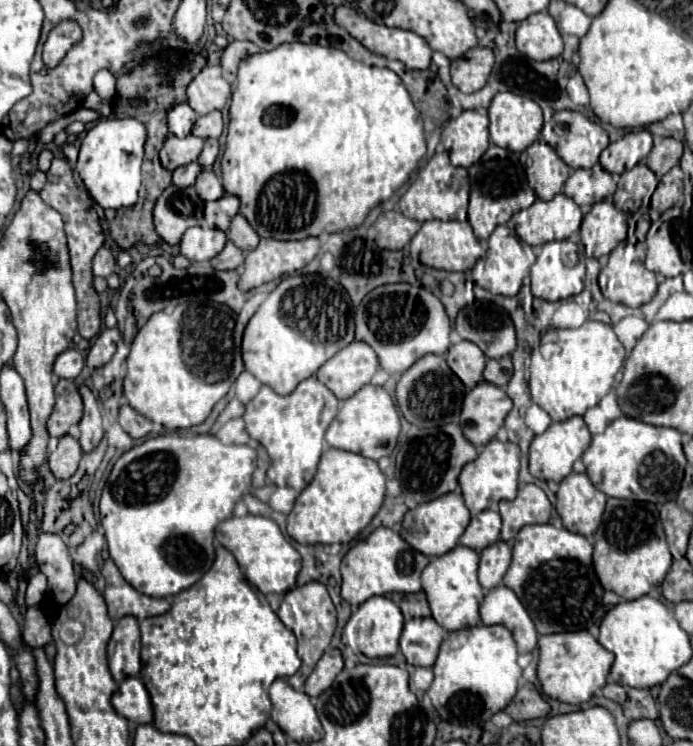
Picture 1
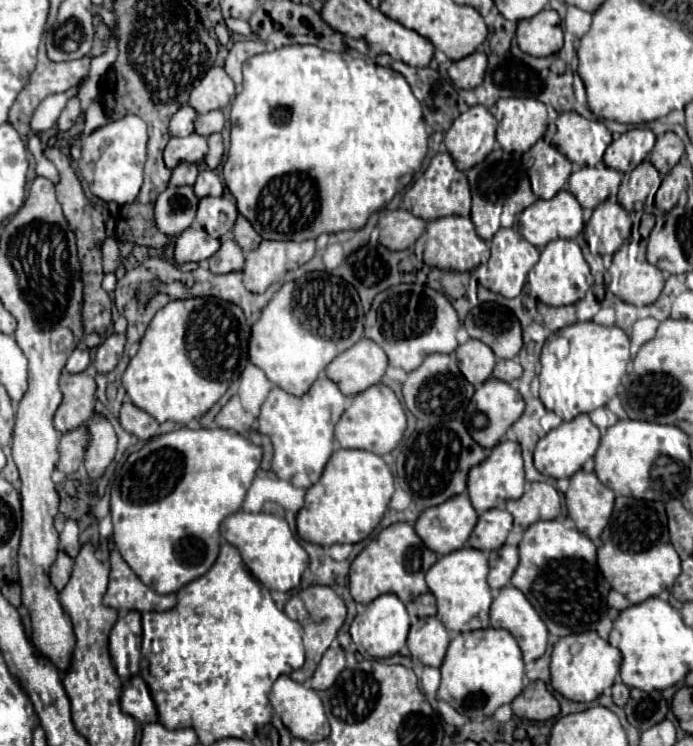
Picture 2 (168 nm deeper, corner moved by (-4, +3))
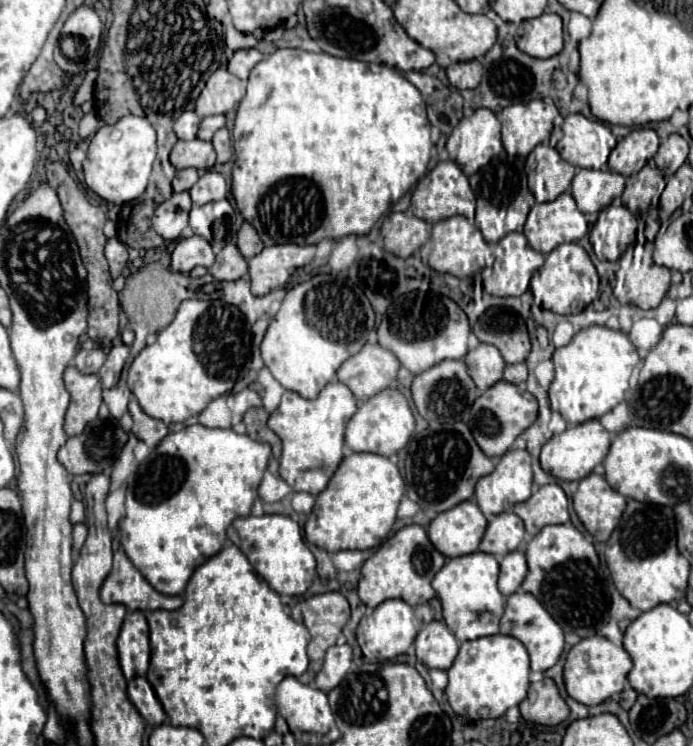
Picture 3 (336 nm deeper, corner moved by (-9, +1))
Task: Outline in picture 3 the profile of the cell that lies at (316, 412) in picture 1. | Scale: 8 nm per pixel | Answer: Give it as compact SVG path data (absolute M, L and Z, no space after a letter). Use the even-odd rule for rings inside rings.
M339 381L329 383L317 399L303 399L295 391L285 391L281 405L271 413L269 427L283 441L279 475L293 491L319 495L343 459L343 435L347 421L357 411L357 401L351 389Z

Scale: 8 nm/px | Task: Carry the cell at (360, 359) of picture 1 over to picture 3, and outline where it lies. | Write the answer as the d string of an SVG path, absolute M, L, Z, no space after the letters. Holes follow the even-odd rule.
M367 343L339 367L337 379L345 383L359 401L365 401L387 389L395 381L397 371L399 359L389 349Z

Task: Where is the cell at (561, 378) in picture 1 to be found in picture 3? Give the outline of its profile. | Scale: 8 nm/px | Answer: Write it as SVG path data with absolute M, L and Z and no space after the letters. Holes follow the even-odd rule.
M593 325L581 329L569 341L569 345L557 349L553 353L553 363L555 379L549 387L551 409L561 413L569 425L579 425L609 413L625 399L625 391L629 389L629 379L639 363L639 355L623 331Z

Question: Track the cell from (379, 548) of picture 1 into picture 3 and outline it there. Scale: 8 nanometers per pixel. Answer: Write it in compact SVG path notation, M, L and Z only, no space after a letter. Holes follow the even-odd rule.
M407 525L389 537L373 557L369 557L361 569L359 597L367 607L377 607L387 599L403 599L411 607L427 603L435 597L431 581L443 567L445 557L431 545L427 531L419 525Z

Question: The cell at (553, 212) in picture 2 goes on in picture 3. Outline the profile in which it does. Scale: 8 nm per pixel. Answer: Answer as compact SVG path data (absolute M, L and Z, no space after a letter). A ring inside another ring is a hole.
M569 193L559 195L555 201L549 203L537 203L531 207L531 213L525 223L525 237L529 245L539 251L539 253L549 253L561 243L571 243L579 241L581 237L587 235L587 219L581 211L577 211L577 205L573 203L573 197Z

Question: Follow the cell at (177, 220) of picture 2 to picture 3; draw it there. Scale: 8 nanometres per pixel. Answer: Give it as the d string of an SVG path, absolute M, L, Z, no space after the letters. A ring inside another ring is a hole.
M173 193L167 201L163 201L153 215L153 229L165 239L175 241L183 235L183 229L189 223L191 199L189 193Z

